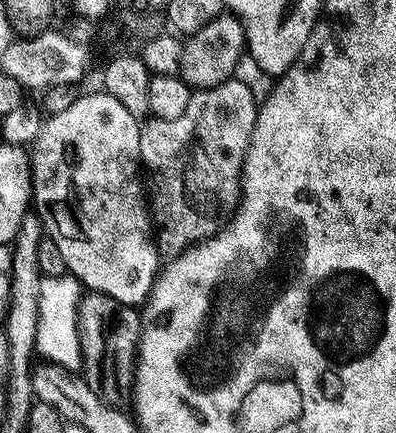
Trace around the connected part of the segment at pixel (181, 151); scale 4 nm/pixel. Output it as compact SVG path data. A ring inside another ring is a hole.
M227 80L207 90L195 89L188 100L188 108L184 108L184 116L177 120L151 117L141 123L141 165L151 166L155 180L162 182L158 186L162 203L159 204L158 211L153 211L152 218L156 223L156 245L163 255L177 256L191 244L217 234L238 208L242 165L250 147L260 102L257 97L254 99L248 83L234 81Z

